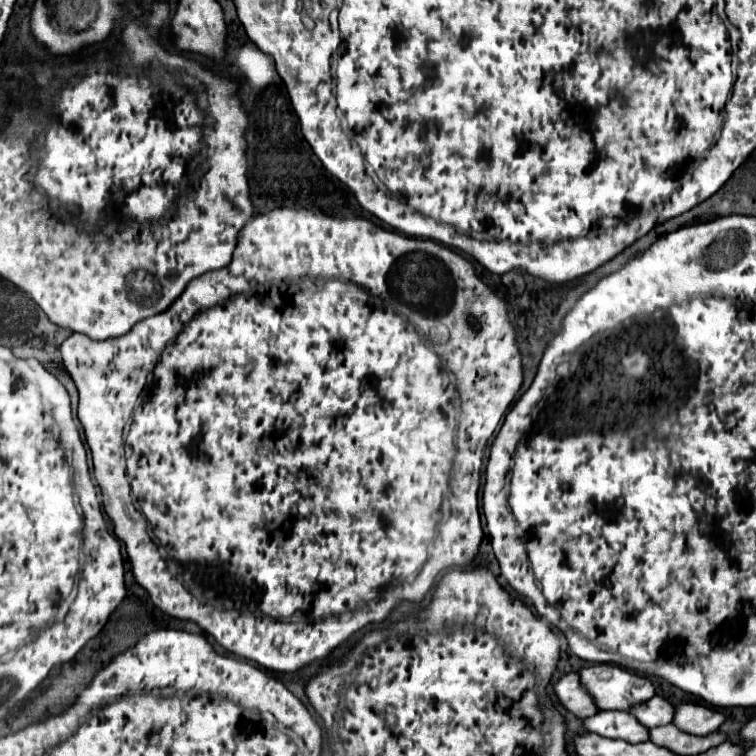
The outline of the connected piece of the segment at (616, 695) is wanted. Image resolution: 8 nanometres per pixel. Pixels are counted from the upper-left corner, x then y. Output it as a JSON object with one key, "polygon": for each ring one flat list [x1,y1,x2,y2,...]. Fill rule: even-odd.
{"polygon":[[593,664,583,668,579,676,581,676,581,686,587,690,587,694,593,698,599,710,629,710,633,704,645,702,655,694,655,688,649,678,619,668,615,664]]}

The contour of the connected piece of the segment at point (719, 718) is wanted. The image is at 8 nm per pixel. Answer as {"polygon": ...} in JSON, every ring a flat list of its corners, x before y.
{"polygon":[[679,704,675,706,673,724,693,736,707,736,715,732,725,722,725,716,717,710,705,708,701,704]]}

